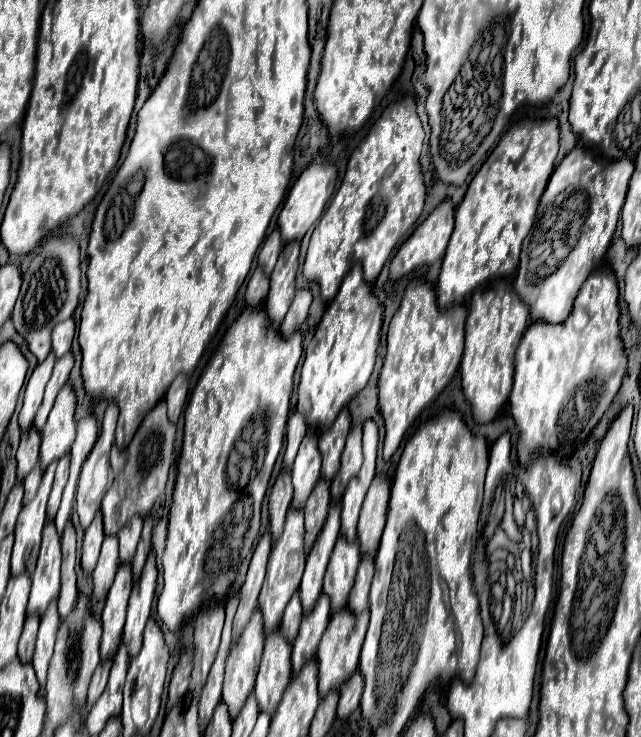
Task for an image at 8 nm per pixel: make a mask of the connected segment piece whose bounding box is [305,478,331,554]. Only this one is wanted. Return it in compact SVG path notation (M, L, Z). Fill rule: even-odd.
M319 480L313 488L307 504L305 504L305 552L309 554L313 542L317 540L317 534L321 532L327 512L329 512L329 482Z

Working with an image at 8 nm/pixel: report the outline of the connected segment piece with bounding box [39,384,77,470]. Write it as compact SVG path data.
M65 384L53 404L53 410L47 418L45 428L41 430L41 470L45 470L53 460L71 452L71 444L77 434L75 412L75 394L69 384Z

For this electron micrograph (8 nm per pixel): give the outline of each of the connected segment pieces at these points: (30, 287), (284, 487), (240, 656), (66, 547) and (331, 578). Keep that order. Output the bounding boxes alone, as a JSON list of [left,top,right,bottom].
[[13,236,81,362],[269,470,293,542],[223,612,263,720],[59,522,79,620],[323,536,361,614]]

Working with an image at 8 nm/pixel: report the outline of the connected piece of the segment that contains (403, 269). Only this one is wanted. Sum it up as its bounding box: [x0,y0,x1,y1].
[391,198,455,282]

